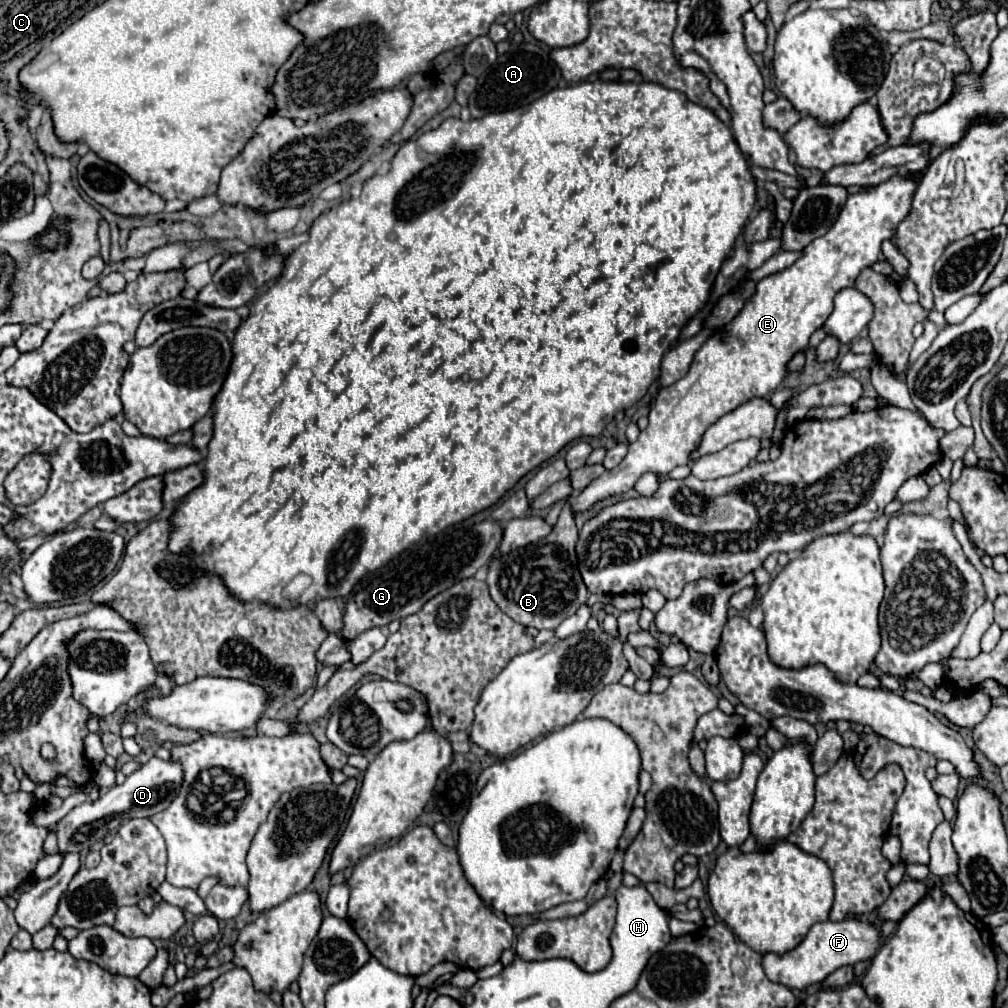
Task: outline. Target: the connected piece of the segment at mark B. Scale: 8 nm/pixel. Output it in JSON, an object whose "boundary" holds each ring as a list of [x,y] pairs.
{"boundary":[[[566,502],[554,530],[540,542],[516,548],[504,556],[494,556],[488,566],[486,584],[492,600],[514,618],[518,624],[542,628],[558,628],[560,622],[570,618],[588,598],[588,588],[580,578],[574,546],[578,540],[578,528],[574,512]]]}

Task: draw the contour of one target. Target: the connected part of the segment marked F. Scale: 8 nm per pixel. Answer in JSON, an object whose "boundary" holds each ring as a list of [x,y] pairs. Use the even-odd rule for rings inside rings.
{"boundary":[[[856,918],[842,920],[842,922],[830,922],[830,920],[816,922],[810,928],[810,932],[806,934],[806,938],[794,950],[786,952],[786,954],[768,952],[762,956],[762,964],[764,964],[764,972],[766,972],[768,980],[788,986],[788,988],[802,990],[812,984],[820,984],[834,970],[838,970],[842,966],[850,966],[860,960],[872,958],[880,944],[882,944],[880,932],[872,924],[860,922]]]}

